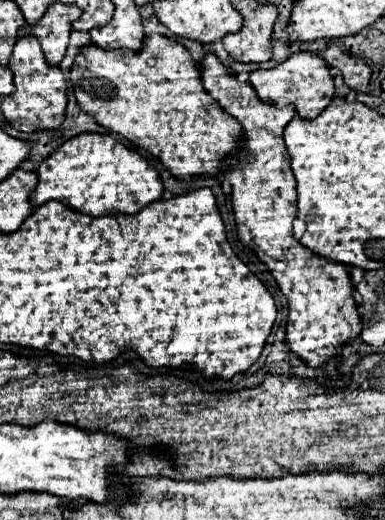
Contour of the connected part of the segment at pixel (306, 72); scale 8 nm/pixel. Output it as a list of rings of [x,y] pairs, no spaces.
[[[294,53],[270,71],[254,71],[250,73],[250,85],[264,103],[272,103],[276,107],[294,105],[300,119],[316,119],[334,97],[334,79],[328,73],[326,61],[316,53]]]

